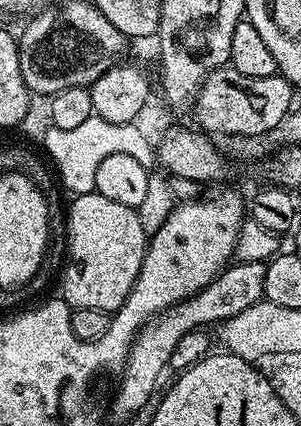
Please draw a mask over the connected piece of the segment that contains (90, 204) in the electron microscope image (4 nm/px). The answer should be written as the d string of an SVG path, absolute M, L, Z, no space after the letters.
M95 192L77 194L71 200L72 207L68 210L68 263L64 266L62 297L73 310L98 308L115 312L136 286L144 253L148 251L149 235L145 234L142 228L139 213L131 206L117 204L115 200L106 200L106 196Z

